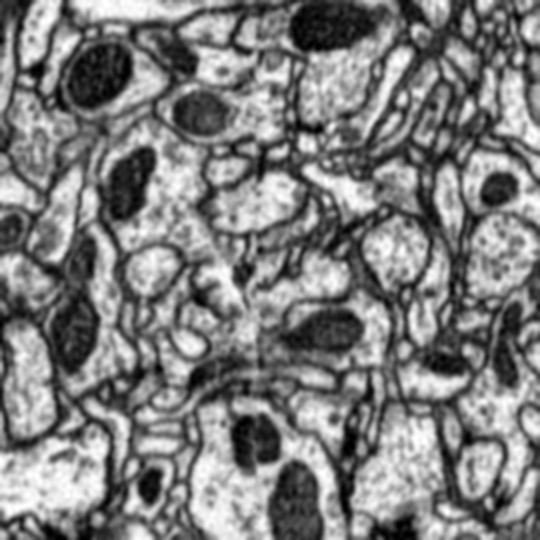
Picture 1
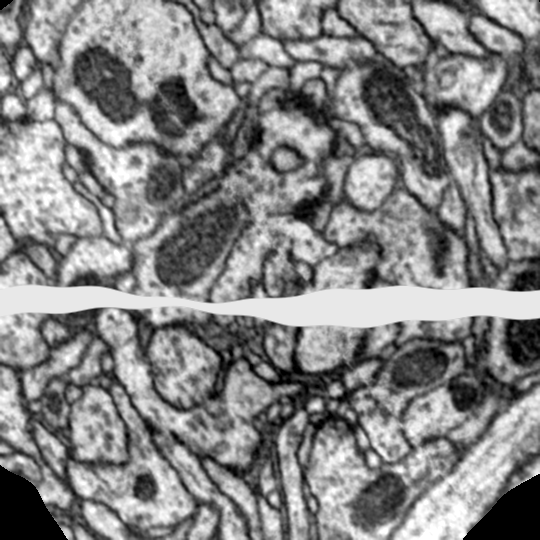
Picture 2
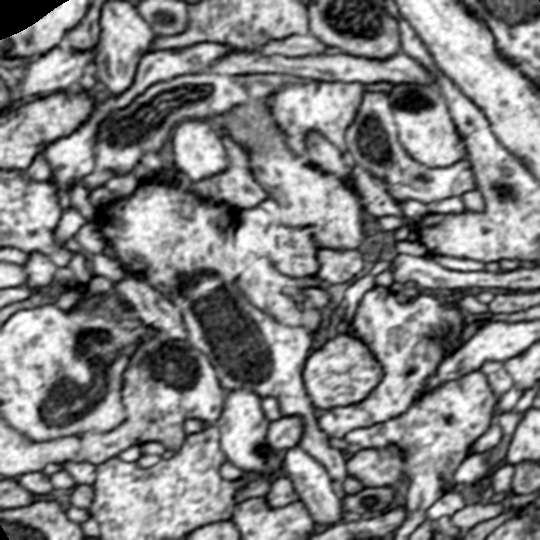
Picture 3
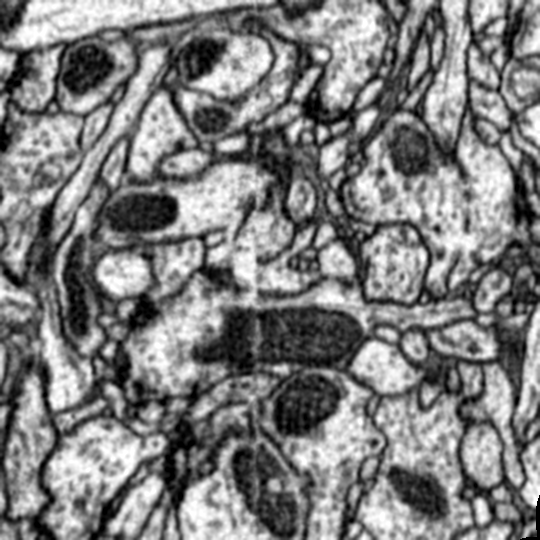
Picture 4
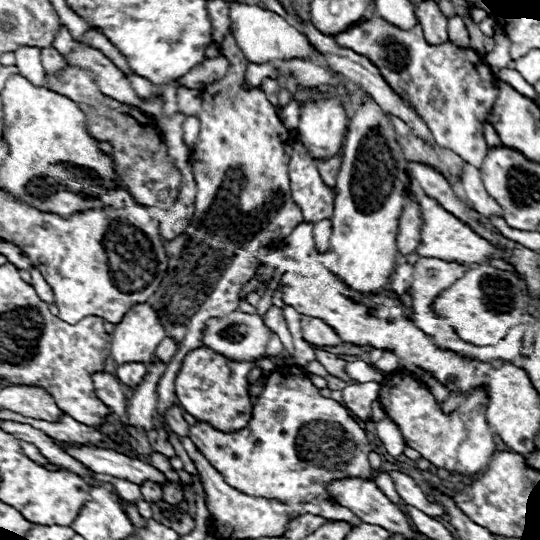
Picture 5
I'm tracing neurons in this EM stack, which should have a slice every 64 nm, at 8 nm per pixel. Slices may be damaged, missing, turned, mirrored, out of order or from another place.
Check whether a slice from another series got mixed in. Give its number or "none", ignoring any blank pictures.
none

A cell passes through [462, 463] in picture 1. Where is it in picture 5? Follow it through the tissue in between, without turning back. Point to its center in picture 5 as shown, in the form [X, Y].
[32, 401]

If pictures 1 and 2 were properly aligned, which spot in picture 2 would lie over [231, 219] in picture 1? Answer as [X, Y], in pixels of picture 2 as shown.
[331, 272]

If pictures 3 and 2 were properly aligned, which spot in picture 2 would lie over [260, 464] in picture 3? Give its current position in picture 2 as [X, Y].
[76, 277]

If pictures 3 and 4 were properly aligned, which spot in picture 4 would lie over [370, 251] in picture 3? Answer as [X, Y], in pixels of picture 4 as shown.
[303, 174]

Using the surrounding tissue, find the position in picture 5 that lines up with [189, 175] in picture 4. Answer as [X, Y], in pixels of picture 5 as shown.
[388, 238]

